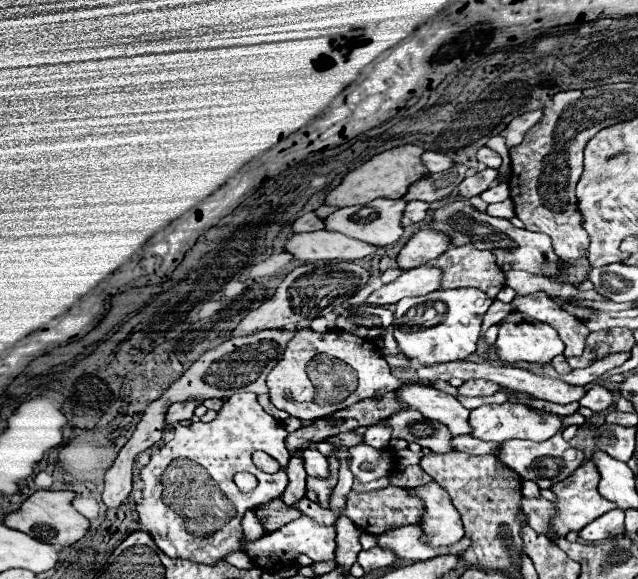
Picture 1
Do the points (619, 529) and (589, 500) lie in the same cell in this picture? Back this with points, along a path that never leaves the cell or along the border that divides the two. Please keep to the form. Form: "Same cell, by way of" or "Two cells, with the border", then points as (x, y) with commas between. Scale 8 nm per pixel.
Two cells, with the border (578, 532), (585, 525), (603, 515), (603, 513), (616, 508)

